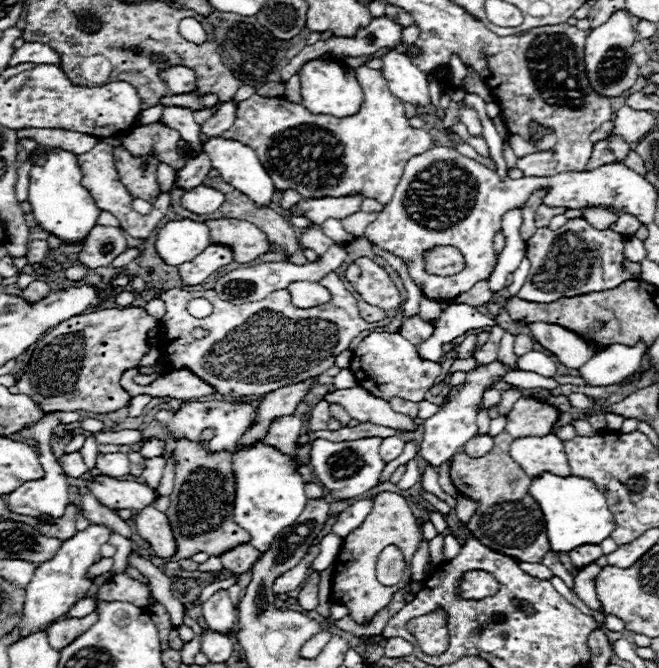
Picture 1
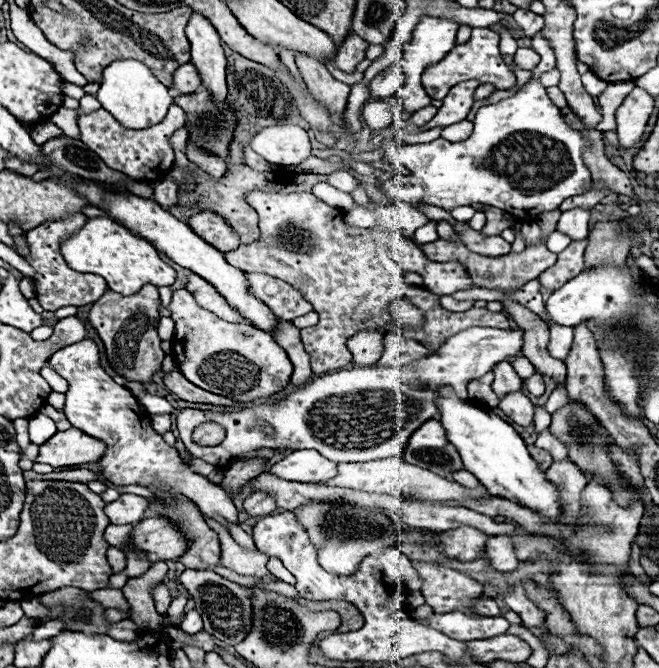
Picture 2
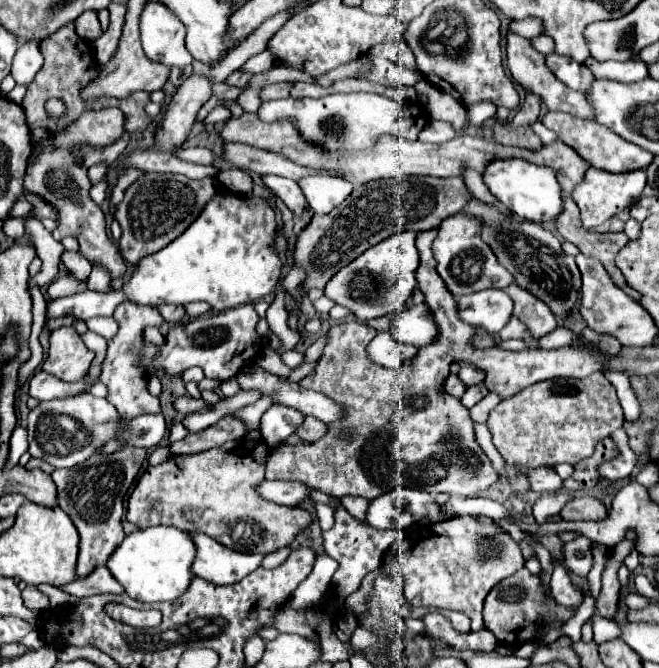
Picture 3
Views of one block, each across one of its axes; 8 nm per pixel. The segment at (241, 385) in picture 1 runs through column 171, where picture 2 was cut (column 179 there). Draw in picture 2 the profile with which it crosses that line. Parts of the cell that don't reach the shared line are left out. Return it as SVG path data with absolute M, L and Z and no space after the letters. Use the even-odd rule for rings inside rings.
M184 288L174 292L168 308L172 310L170 318L176 322L172 340L176 362L184 378L194 386L238 402L252 402L280 392L290 382L292 362L268 332L218 318L214 312L198 306L194 296Z

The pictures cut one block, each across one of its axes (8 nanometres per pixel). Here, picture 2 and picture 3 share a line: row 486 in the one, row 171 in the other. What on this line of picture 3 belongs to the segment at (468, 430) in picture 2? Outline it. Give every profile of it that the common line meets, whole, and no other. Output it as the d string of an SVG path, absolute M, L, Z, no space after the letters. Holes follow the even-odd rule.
M520 158L494 160L484 172L484 182L502 204L506 204L516 216L524 220L546 222L562 214L562 188L558 184L556 172L548 166L536 166Z

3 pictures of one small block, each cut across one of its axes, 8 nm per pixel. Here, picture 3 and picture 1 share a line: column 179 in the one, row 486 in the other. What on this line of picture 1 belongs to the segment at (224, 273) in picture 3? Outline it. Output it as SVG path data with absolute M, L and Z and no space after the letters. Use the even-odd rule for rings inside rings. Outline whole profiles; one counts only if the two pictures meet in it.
M258 442L248 450L236 452L232 468L236 472L234 520L252 536L250 544L258 552L266 552L272 544L272 536L288 524L294 524L308 502L304 494L304 480L298 474L298 462L294 456L282 454L276 448Z

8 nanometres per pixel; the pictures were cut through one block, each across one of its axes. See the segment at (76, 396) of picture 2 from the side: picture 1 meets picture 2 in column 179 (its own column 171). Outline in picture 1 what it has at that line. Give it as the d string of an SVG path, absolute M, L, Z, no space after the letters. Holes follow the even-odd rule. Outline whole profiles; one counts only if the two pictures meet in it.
M170 456L168 460L166 460L166 468L164 468L164 476L162 476L162 480L160 480L160 486L156 488L156 494L158 496L168 496L168 494L172 494L172 490L174 490L174 456Z

